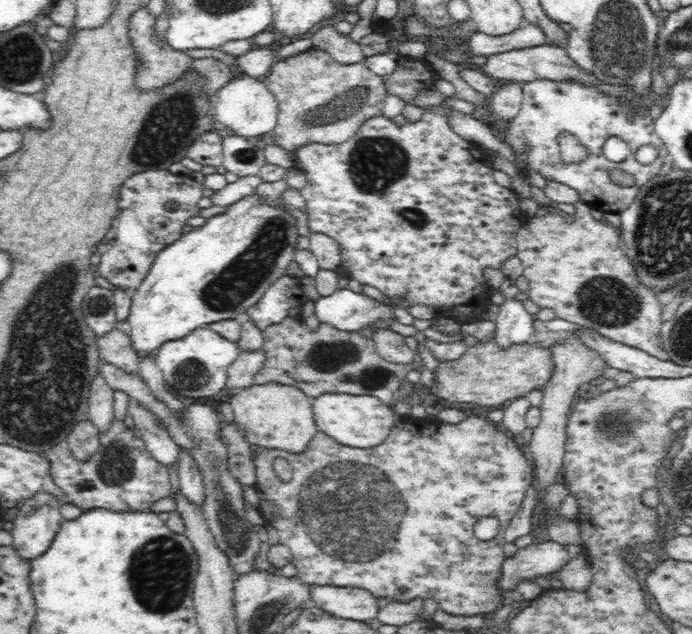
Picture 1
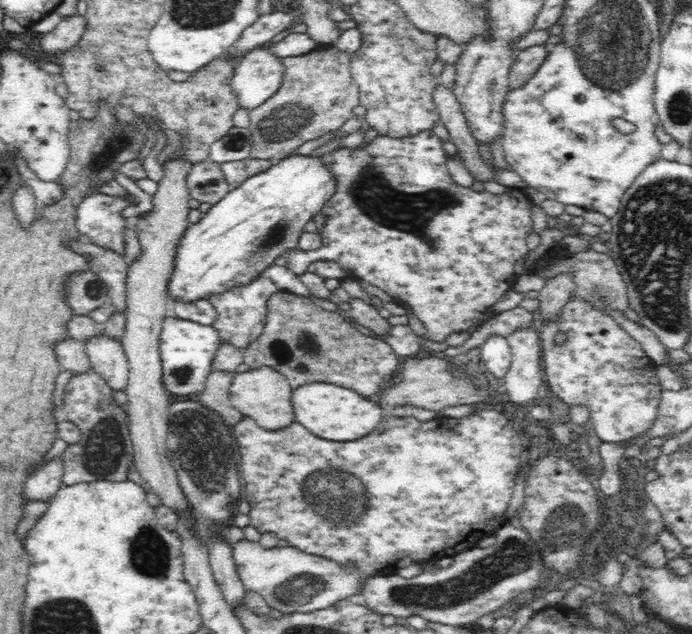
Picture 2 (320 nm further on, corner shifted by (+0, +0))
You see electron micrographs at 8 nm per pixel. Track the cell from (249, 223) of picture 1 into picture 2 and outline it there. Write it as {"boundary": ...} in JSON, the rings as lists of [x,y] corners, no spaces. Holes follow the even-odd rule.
{"boundary":[[[288,155],[283,159],[275,160],[275,163],[260,174],[249,176],[238,188],[232,189],[224,195],[224,198],[220,202],[216,202],[210,210],[204,214],[204,216],[198,220],[198,222],[191,224],[182,236],[182,240],[178,242],[178,252],[174,258],[174,272],[170,274],[170,280],[168,280],[168,293],[170,297],[174,299],[180,299],[184,303],[189,303],[190,301],[197,301],[198,299],[207,299],[211,294],[214,293],[225,293],[227,290],[233,289],[238,285],[245,285],[249,283],[252,279],[259,277],[263,274],[263,270],[274,264],[274,260],[278,256],[282,256],[284,252],[288,251],[298,251],[298,241],[301,234],[304,232],[303,228],[305,224],[308,224],[308,220],[312,219],[315,215],[318,215],[323,207],[326,206],[326,202],[330,200],[330,197],[334,194],[336,190],[336,181],[334,180],[334,175],[330,173],[330,169],[324,166],[324,161],[322,157],[314,157],[311,155]]]}

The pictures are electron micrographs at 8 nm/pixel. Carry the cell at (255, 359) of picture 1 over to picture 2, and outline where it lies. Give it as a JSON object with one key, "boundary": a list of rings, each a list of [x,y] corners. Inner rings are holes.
{"boundary":[[[212,371],[206,379],[202,392],[198,394],[200,405],[218,412],[225,424],[233,428],[243,415],[231,406],[230,385],[236,372]]]}

